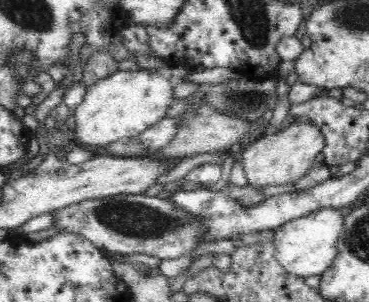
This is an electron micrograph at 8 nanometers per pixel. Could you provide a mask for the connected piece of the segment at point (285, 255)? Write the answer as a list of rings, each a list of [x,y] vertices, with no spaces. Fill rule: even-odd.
[[[323,208],[305,217],[288,221],[278,227],[274,233],[276,258],[288,274],[301,278],[321,276],[323,271],[331,267],[331,263],[337,255],[337,243],[342,229],[343,213],[340,208]]]

